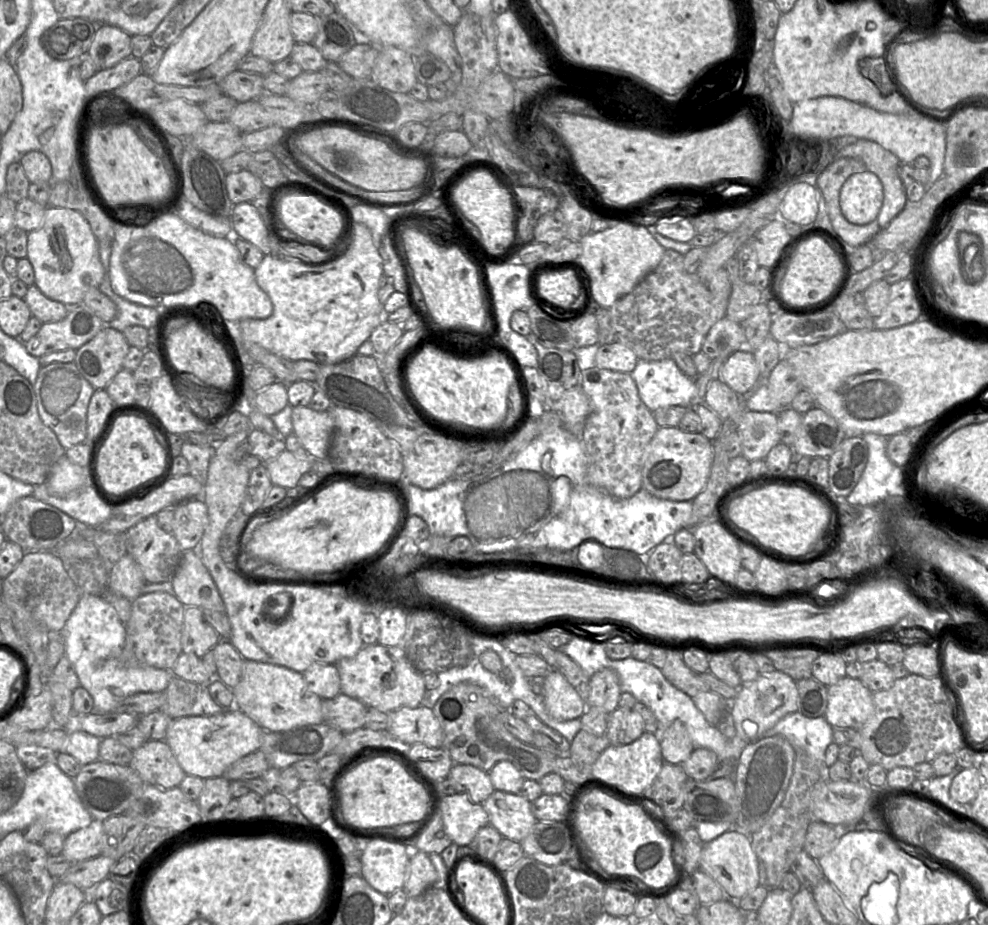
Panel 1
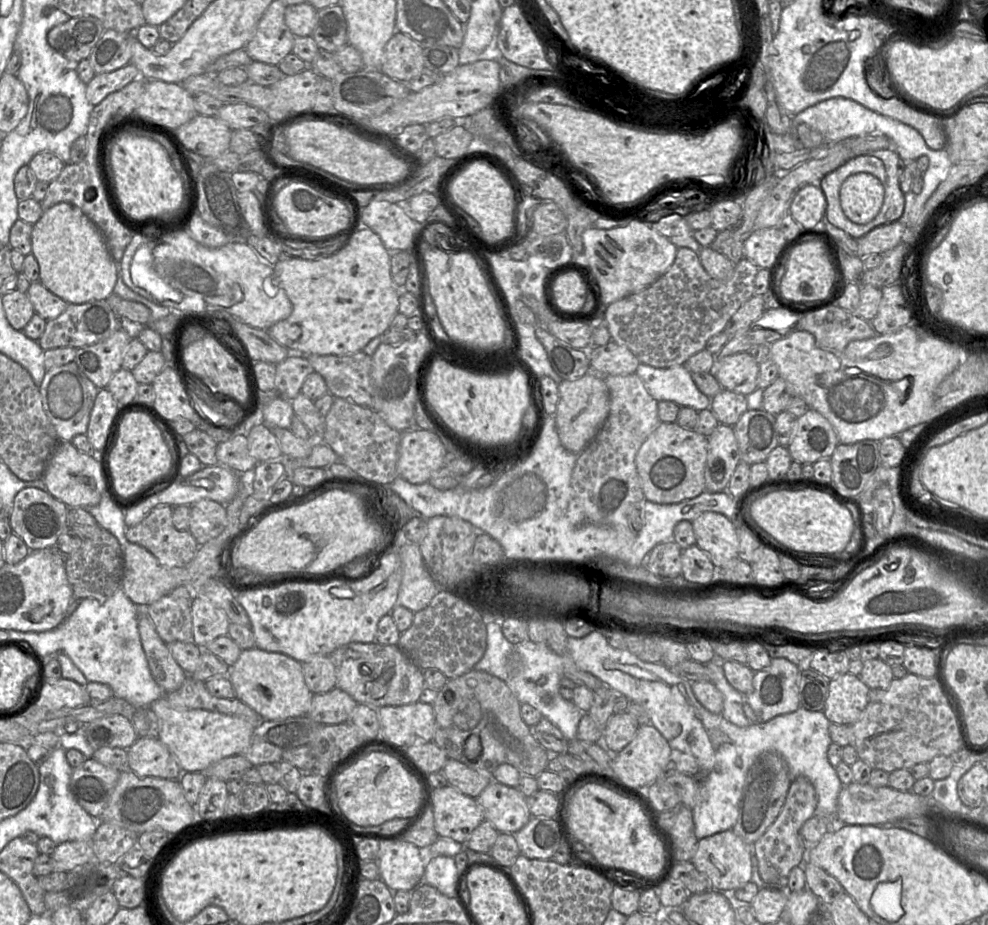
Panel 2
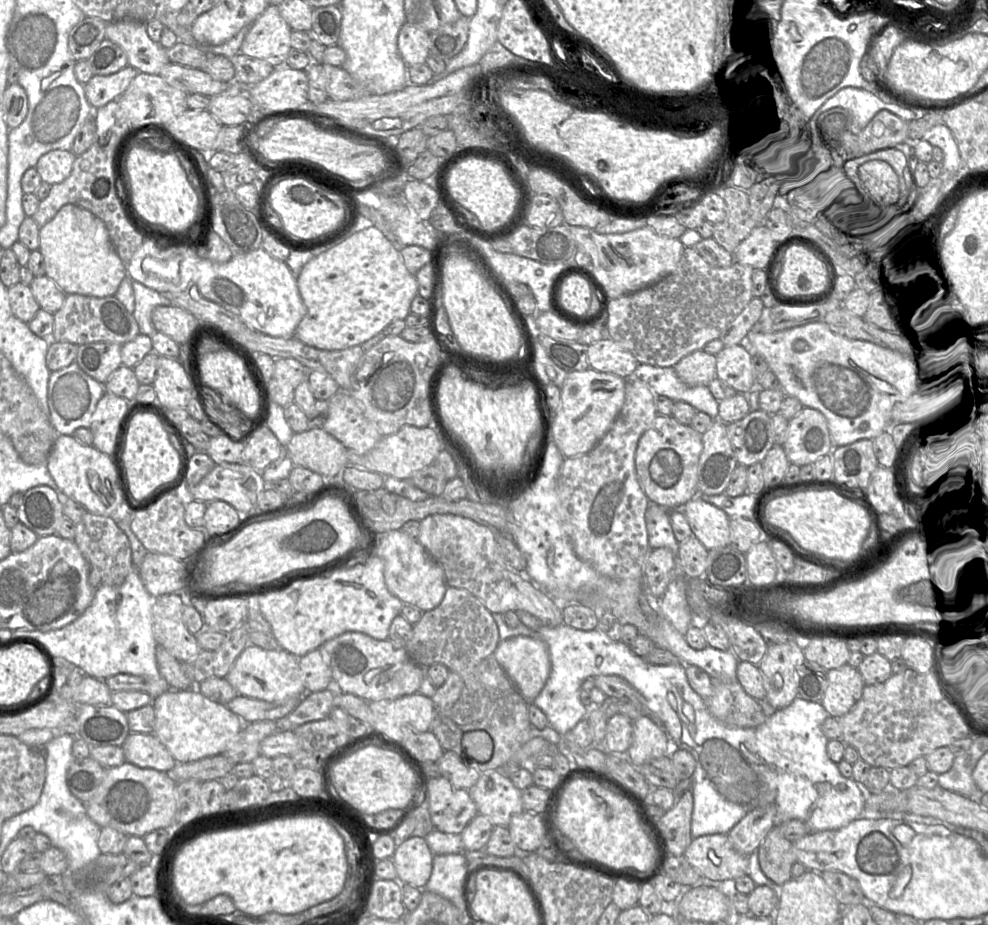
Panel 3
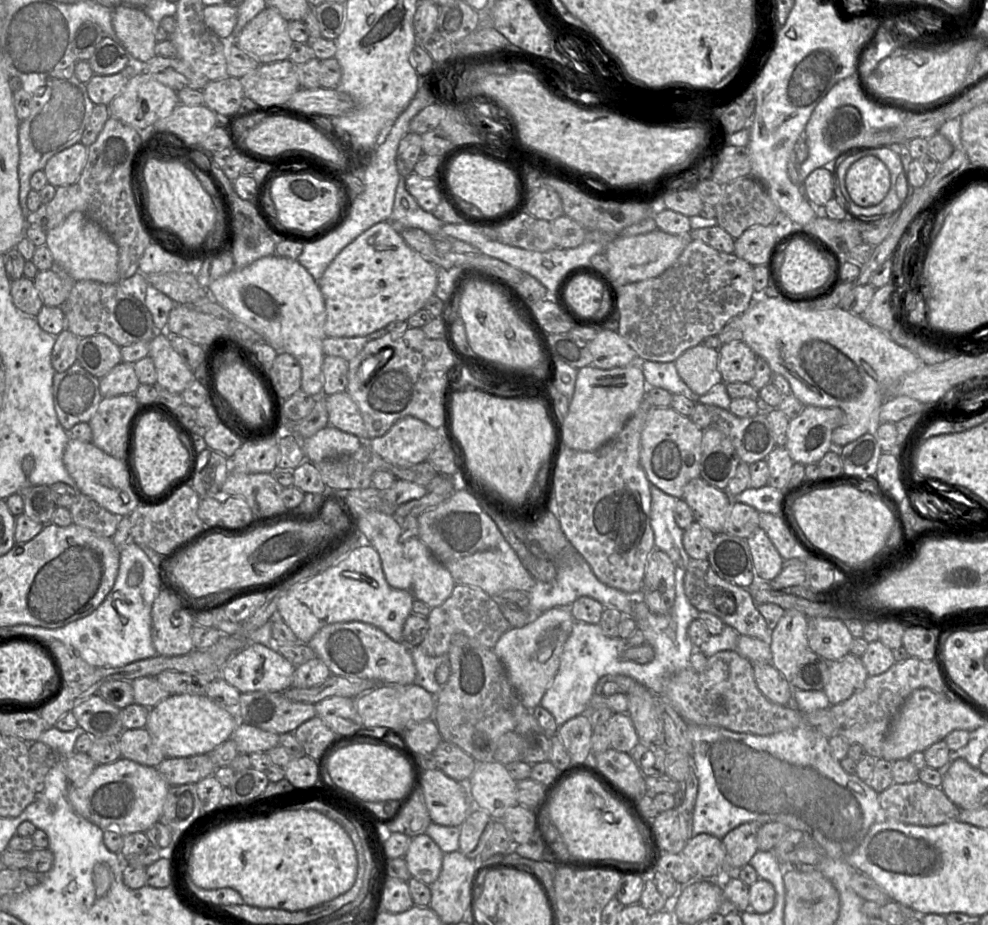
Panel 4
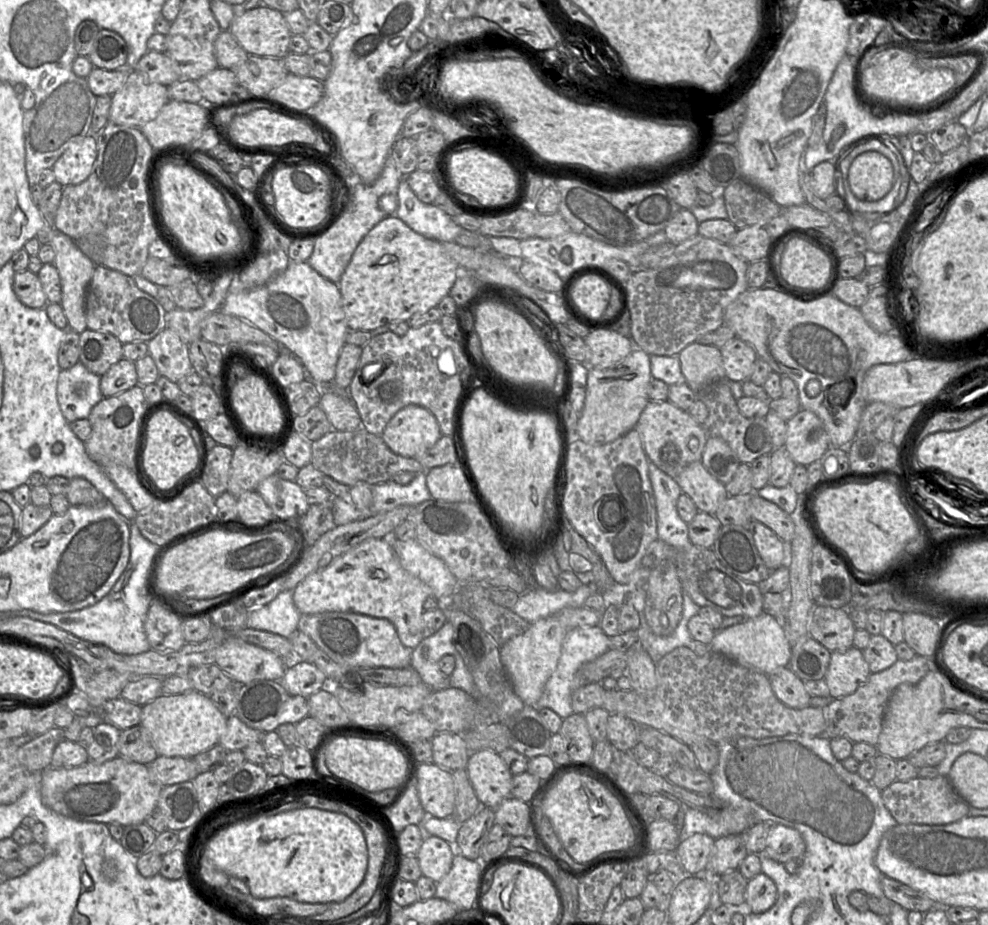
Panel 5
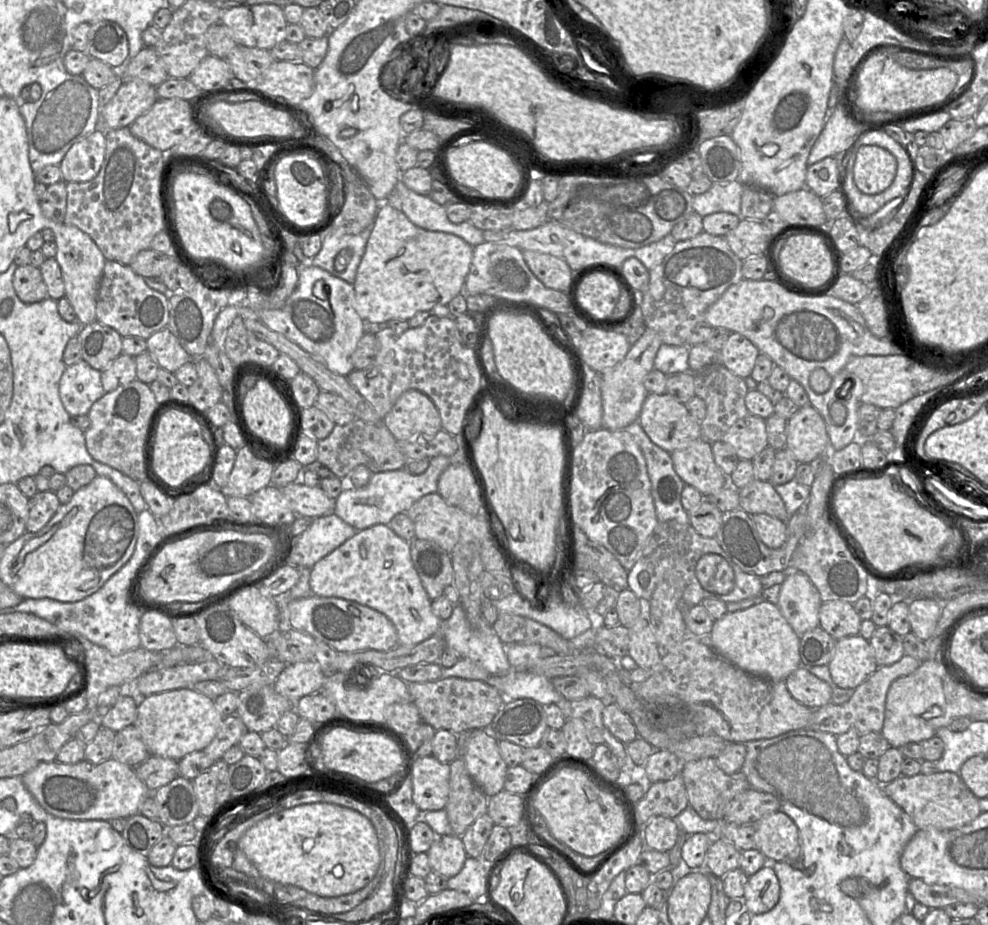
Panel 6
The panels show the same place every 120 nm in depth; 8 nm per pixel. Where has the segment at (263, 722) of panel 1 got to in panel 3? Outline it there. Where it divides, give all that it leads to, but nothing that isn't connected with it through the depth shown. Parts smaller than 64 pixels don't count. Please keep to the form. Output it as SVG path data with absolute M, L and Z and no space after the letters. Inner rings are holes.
M248 645L236 659L226 679L238 695L267 702L303 698L307 693L299 658L283 649L265 650L255 645Z

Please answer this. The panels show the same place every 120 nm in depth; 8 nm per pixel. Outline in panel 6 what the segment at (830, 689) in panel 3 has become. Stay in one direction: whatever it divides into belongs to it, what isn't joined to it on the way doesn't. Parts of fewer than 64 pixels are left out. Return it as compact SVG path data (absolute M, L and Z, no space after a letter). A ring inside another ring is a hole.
M859 634L836 640L828 667L837 687L851 689L856 689L878 668L869 641Z

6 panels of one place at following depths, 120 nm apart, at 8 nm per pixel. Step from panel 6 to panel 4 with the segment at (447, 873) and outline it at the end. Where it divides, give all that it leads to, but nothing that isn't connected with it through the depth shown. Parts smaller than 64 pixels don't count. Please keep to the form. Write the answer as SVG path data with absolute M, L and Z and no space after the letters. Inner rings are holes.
M426 833L412 838L404 856L411 878L431 885L438 878L444 853Z

